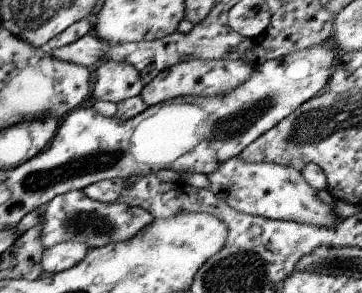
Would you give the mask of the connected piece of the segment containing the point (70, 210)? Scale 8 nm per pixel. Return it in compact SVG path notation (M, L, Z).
M71 190L55 196L44 205L40 244L43 250L64 241L84 243L88 250L125 241L150 224L153 216L140 207L126 207L122 203L103 203L90 200L81 191Z

